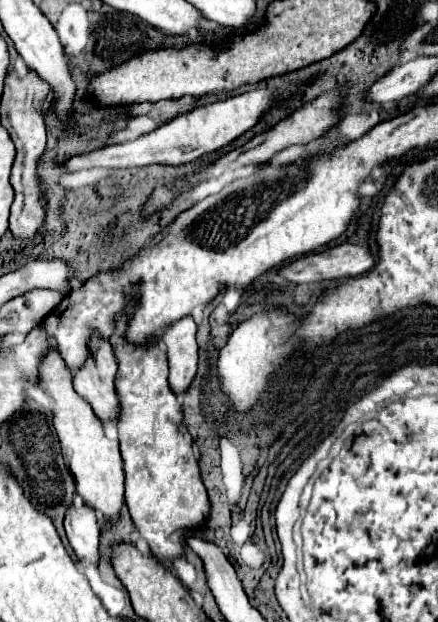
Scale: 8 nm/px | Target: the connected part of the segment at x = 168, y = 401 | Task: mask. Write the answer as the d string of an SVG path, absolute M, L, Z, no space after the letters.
M130 307L118 313L114 319L114 333L110 337L118 359L118 375L114 385L120 399L120 413L116 425L126 475L126 505L132 521L136 523L140 535L148 541L152 553L156 553L164 563L170 563L182 555L186 531L202 525L210 511L210 501L200 479L198 459L192 451L192 435L184 425L182 405L174 395L184 393L196 375L196 323L192 315L186 315L164 331L162 343L168 351L166 359L166 351L160 341L152 339L142 345L126 341L124 333L126 321L130 321L130 317Z

